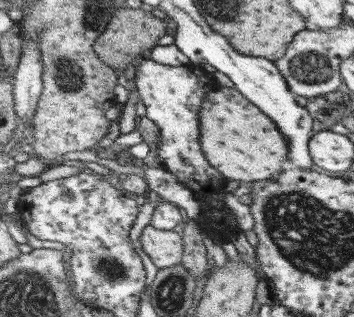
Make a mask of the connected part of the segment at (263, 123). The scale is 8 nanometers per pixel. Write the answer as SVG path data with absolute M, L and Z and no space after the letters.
M220 86L210 92L212 100L206 96L206 106L202 108L202 144L206 156L226 174L228 180L245 183L264 183L279 180L279 177L293 168L290 160L290 141L278 123L260 105L254 104L236 88Z

